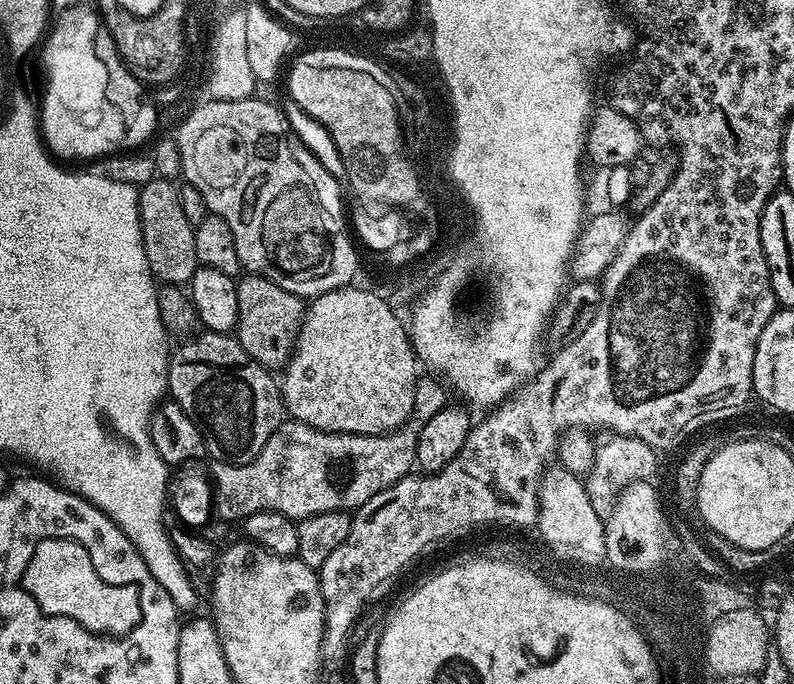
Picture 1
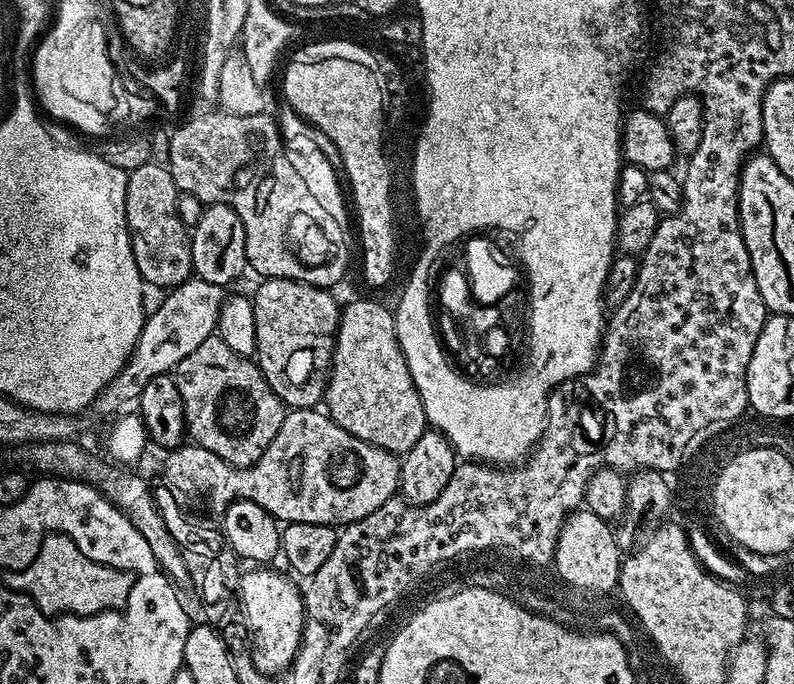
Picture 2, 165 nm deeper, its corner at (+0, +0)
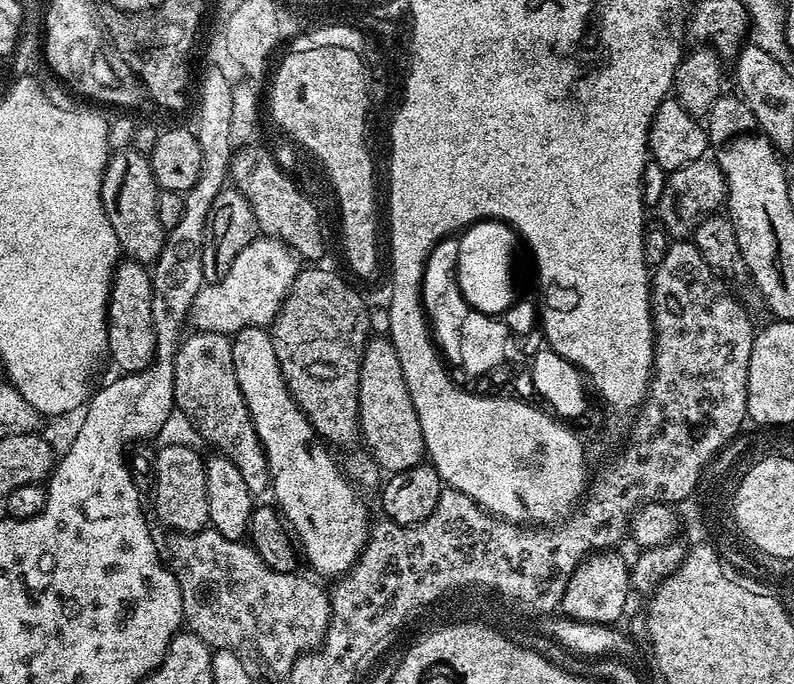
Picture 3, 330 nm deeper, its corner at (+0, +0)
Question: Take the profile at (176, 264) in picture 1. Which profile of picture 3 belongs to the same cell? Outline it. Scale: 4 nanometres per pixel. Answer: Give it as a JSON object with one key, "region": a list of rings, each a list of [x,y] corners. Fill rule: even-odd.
{"region":[[[135,150],[113,151],[104,168],[100,197],[110,218],[110,226],[114,226],[121,253],[145,266],[155,264],[164,245],[166,231],[159,221],[159,191],[152,173],[151,159]],[[120,172],[124,173],[120,176]]]}

